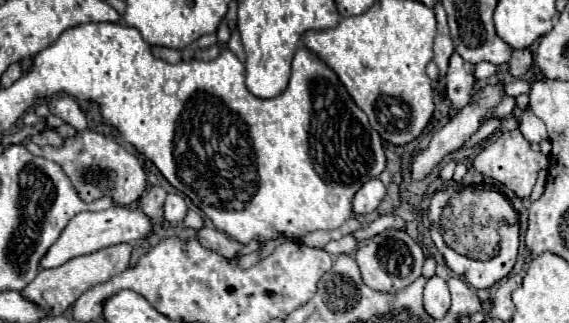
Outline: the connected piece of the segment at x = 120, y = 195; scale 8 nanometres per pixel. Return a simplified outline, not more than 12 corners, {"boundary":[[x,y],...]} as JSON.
{"boundary":[[91,130],[63,148],[25,148],[57,162],[85,202],[137,202],[147,188],[139,160]]}

